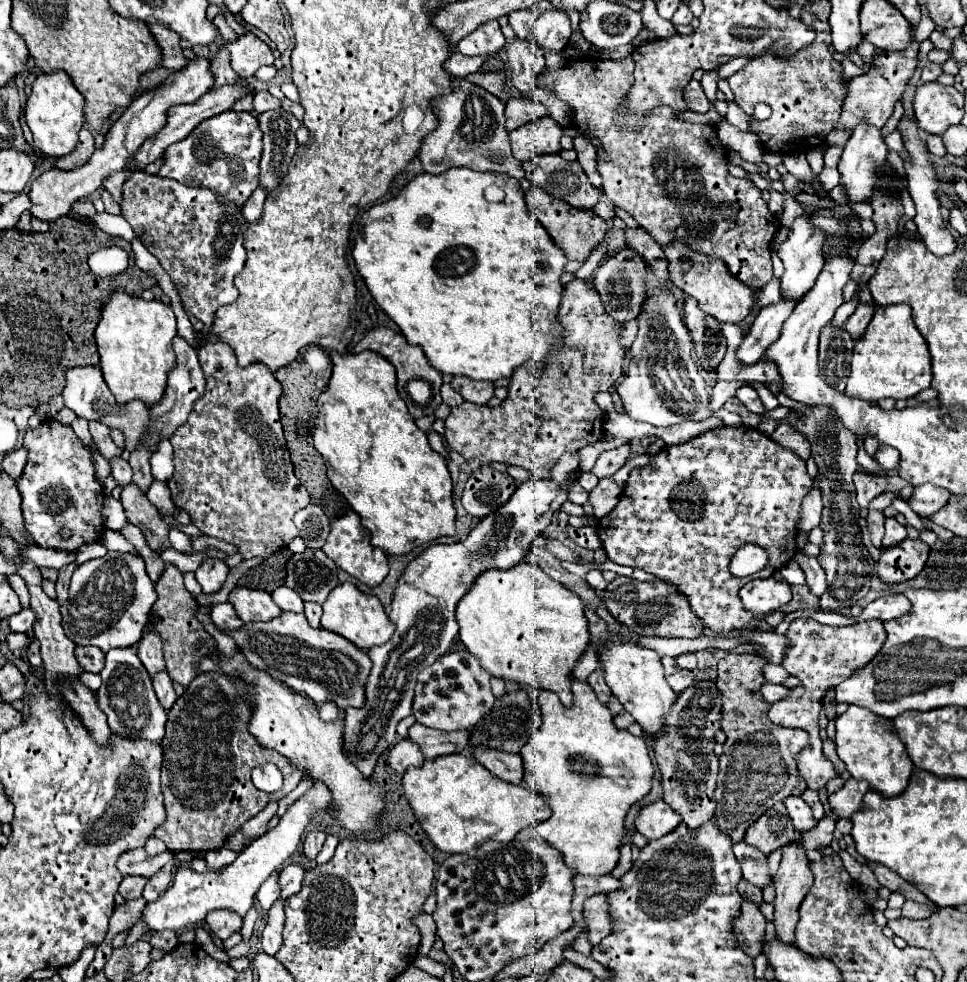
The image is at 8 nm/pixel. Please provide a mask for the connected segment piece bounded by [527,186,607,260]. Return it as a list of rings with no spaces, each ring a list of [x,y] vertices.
[[[533,186],[527,192],[527,208],[543,224],[543,228],[549,232],[553,242],[565,252],[569,260],[587,260],[591,250],[603,240],[607,232],[607,224],[593,212],[571,208],[569,204],[563,204],[563,200],[555,200],[555,196],[543,192],[543,188],[537,188],[537,186]]]

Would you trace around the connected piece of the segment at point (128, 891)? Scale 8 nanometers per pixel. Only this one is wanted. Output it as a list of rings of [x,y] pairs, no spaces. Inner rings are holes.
[[[125,876],[121,886],[119,886],[119,894],[125,898],[125,900],[133,900],[133,898],[139,898],[143,888],[147,884],[147,878],[143,876]]]

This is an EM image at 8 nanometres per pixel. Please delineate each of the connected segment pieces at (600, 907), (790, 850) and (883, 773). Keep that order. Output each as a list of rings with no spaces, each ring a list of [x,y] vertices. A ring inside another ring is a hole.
[[[595,894],[585,902],[583,908],[583,918],[589,926],[587,938],[591,946],[599,944],[609,932],[611,932],[611,922],[609,922],[609,906],[605,900],[605,894]]]
[[[799,840],[783,846],[783,860],[775,874],[775,928],[783,942],[793,944],[795,924],[799,920],[799,904],[813,884],[813,872],[809,868],[807,850]]]
[[[849,706],[847,712],[837,716],[837,754],[845,762],[847,772],[855,780],[865,780],[877,790],[881,796],[893,798],[899,796],[911,778],[913,762],[905,752],[903,742],[891,728],[891,720],[883,720],[883,716],[875,716],[871,710],[861,706]]]

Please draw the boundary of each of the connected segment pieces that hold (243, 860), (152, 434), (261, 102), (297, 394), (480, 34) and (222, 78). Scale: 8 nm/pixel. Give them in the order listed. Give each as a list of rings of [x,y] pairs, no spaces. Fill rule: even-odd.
[[[321,780],[315,782],[313,788],[307,794],[303,794],[281,816],[279,824],[273,830],[255,838],[243,852],[239,852],[239,856],[233,864],[229,864],[221,870],[207,870],[207,872],[199,874],[199,872],[191,870],[191,862],[195,858],[193,854],[189,854],[189,852],[173,854],[175,862],[181,862],[181,864],[175,870],[175,880],[173,880],[171,888],[165,894],[161,894],[155,902],[147,904],[143,910],[143,918],[149,922],[149,928],[153,932],[159,932],[159,930],[181,932],[185,928],[191,928],[191,926],[203,922],[205,916],[217,908],[225,908],[239,916],[245,916],[247,910],[253,906],[259,886],[269,878],[269,874],[273,870],[277,870],[289,856],[293,856],[297,852],[305,828],[311,824],[313,816],[331,808],[331,800],[333,800],[331,790]]]
[[[175,336],[173,348],[175,348],[175,354],[177,354],[177,366],[169,372],[167,392],[165,392],[163,400],[151,408],[149,426],[147,426],[145,434],[141,436],[141,440],[139,440],[137,448],[135,448],[135,452],[131,452],[131,456],[129,456],[129,464],[131,464],[131,468],[133,468],[133,482],[135,482],[143,492],[147,492],[147,488],[149,488],[151,482],[153,482],[151,468],[149,468],[151,452],[155,452],[155,448],[157,448],[157,444],[159,444],[161,440],[167,440],[181,424],[187,422],[187,416],[189,416],[191,408],[195,406],[195,400],[199,400],[199,396],[203,396],[203,390],[205,390],[205,376],[203,376],[203,370],[201,370],[201,366],[199,366],[199,360],[197,360],[197,350],[195,350],[193,346],[189,346],[181,336]]]
[[[267,90],[257,92],[253,104],[255,104],[255,112],[257,112],[257,114],[269,112],[269,110],[279,110],[279,108],[281,108],[281,100],[277,100],[275,96],[271,96]]]
[[[295,360],[295,362],[287,364],[287,366],[283,366],[281,370],[277,370],[275,376],[283,384],[283,394],[281,394],[281,400],[279,400],[279,412],[281,412],[281,424],[285,428],[285,440],[287,440],[287,448],[289,448],[295,472],[297,472],[301,484],[311,494],[311,502],[321,506],[331,520],[339,518],[339,516],[343,516],[343,512],[349,510],[349,504],[347,504],[347,500],[343,500],[339,496],[339,492],[327,480],[325,462],[323,462],[321,454],[315,450],[315,446],[313,446],[315,414],[317,414],[315,400],[327,388],[327,382],[331,378],[331,368],[321,370],[321,372],[313,372],[305,360]]]
[[[491,20],[487,24],[481,24],[469,36],[465,36],[457,44],[457,50],[465,56],[479,56],[479,54],[497,52],[503,48],[503,44],[505,44],[505,36],[501,32],[501,26],[497,20]]]
[[[221,44],[219,54],[211,60],[211,72],[213,72],[213,78],[215,78],[213,90],[223,86],[223,84],[235,84],[237,82],[237,74],[233,72],[233,68],[229,64],[229,52],[225,50],[223,44]]]

